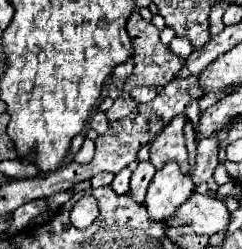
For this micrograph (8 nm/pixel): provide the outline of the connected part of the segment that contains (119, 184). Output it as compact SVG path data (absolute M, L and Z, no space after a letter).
M123 168L121 172L115 174L115 178L113 178L113 182L111 182L111 188L113 188L117 194L129 194L129 174L131 174L129 168Z

